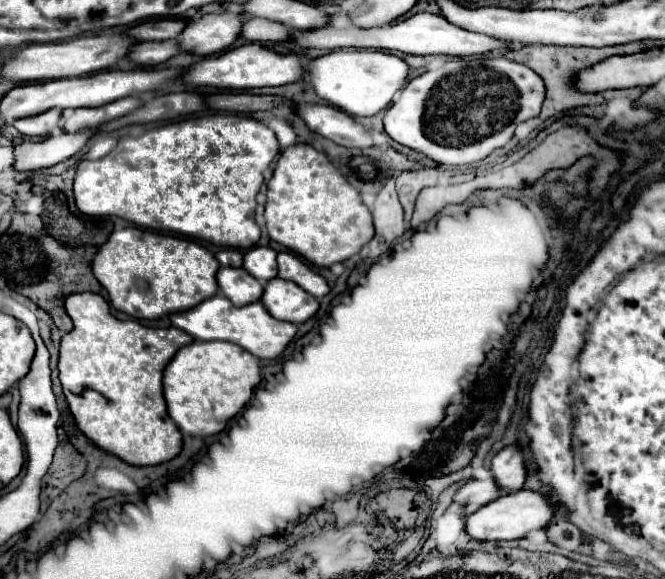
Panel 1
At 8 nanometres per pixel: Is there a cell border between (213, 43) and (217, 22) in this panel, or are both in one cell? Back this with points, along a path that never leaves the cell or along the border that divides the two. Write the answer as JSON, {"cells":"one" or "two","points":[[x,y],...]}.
{"cells":"one","points":[[205,37]]}

